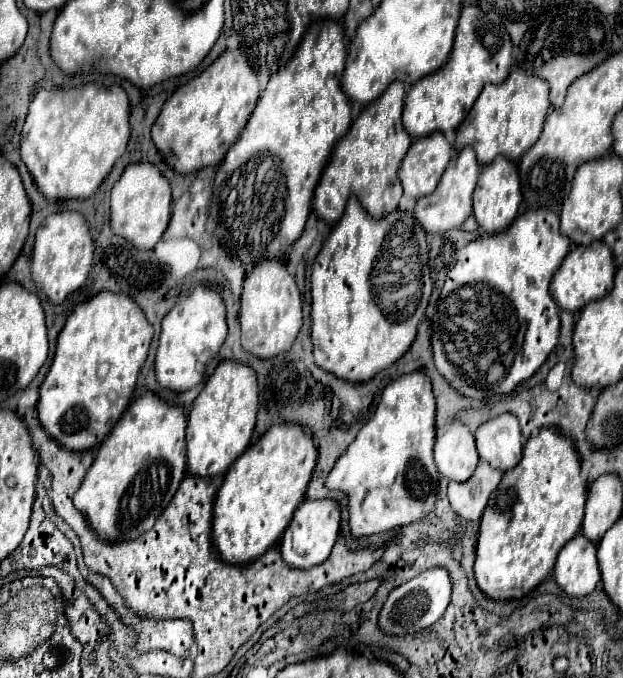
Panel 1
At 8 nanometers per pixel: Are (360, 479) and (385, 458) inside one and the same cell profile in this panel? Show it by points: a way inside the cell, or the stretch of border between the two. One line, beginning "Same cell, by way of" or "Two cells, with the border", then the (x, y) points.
Same cell, by way of (360, 477)

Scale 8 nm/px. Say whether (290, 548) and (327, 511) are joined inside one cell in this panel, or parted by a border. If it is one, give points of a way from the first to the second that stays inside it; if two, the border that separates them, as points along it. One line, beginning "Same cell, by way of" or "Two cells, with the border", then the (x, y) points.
Same cell, by way of (286, 550), (304, 563), (317, 549), (317, 539)

